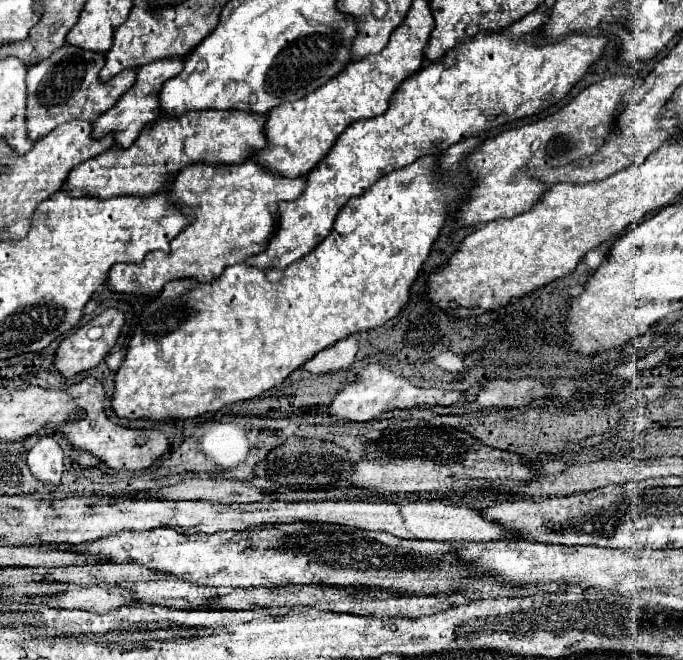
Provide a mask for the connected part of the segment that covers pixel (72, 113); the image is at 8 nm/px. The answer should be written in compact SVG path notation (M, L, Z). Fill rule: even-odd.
M64 44L50 58L38 62L36 66L30 66L28 74L26 74L28 140L36 142L64 122L84 120L84 122L92 124L98 120L98 116L108 112L120 100L120 96L126 94L128 88L134 84L136 70L128 68L126 72L114 76L110 82L104 84L98 78L98 72L102 70L102 66L104 66L104 54L82 50L82 48L76 48L70 44Z

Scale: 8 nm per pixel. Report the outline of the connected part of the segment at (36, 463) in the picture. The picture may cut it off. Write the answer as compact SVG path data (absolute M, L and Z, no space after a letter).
M42 436L40 442L28 452L28 468L36 480L58 486L64 470L62 448L58 442L50 436Z

